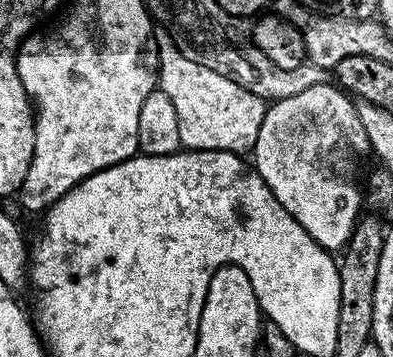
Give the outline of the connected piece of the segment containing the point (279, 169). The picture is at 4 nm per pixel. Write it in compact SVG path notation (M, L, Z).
M330 82L302 85L286 98L277 98L274 106L272 103L266 109L263 128L259 128L259 140L255 140L251 151L251 165L267 188L271 188L275 200L279 200L279 204L299 220L301 227L324 250L341 252L349 245L357 219L363 214L363 190L357 187L357 169L361 166L361 157L368 155L370 148L354 99L340 85Z

